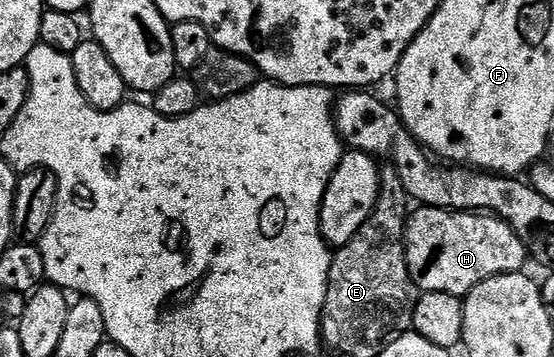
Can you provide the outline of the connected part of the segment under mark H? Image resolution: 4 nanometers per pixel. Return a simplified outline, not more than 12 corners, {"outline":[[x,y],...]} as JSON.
{"outline":[[418,207],[408,271],[422,293],[465,298],[521,273],[525,243],[489,213]]}

